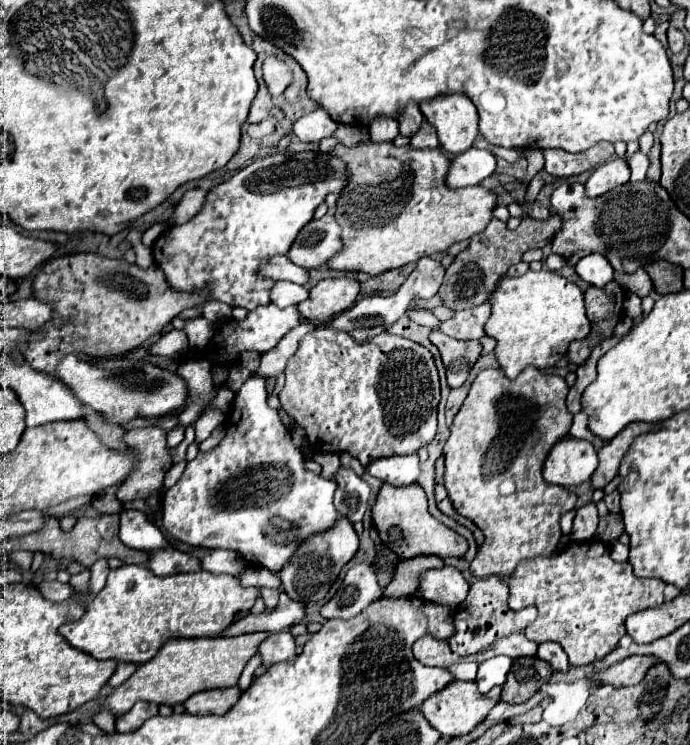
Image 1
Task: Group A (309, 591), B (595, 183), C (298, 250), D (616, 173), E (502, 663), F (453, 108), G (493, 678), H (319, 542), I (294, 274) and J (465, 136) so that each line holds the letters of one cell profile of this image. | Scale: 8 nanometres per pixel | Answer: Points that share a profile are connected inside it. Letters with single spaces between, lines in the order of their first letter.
A H
B D
C
E G
F J
I

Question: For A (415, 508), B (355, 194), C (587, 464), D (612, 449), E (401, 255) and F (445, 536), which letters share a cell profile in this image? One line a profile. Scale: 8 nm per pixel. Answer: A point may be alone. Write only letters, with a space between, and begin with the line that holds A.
A F
B E
C
D

